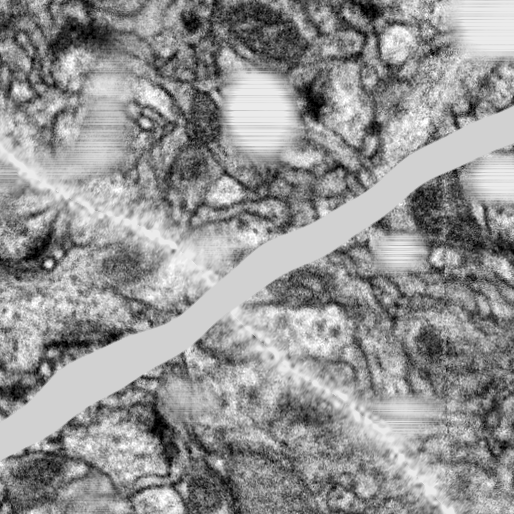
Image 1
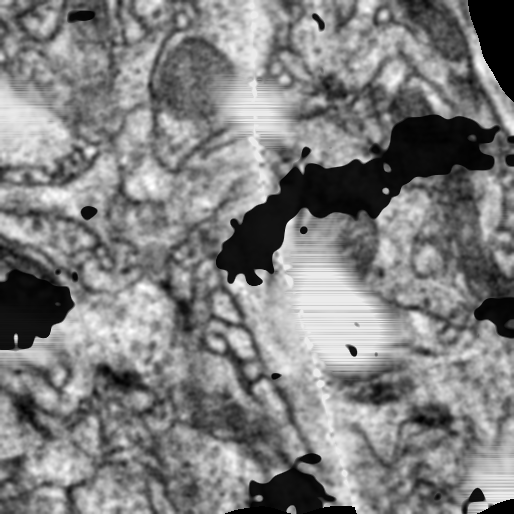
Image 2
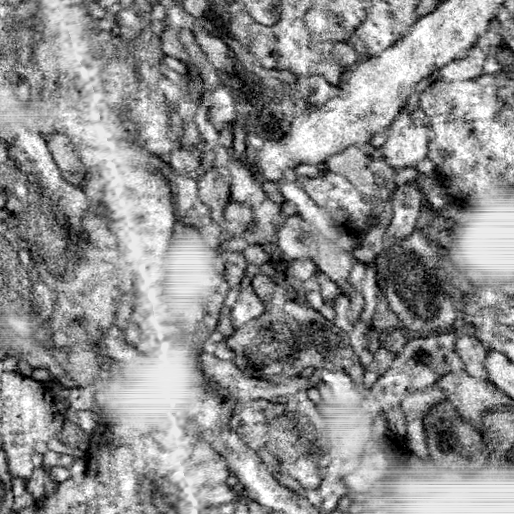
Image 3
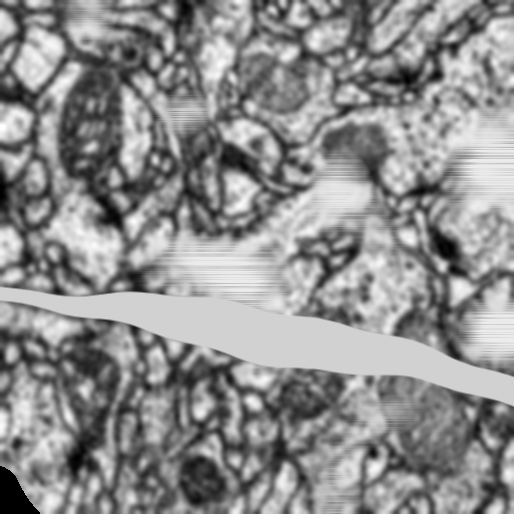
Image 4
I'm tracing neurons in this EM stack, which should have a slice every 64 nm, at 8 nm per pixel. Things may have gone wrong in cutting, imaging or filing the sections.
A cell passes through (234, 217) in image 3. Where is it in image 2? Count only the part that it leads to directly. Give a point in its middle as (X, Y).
(222, 305)

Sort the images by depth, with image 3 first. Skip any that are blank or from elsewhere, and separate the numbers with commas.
3, 1, 4, 2

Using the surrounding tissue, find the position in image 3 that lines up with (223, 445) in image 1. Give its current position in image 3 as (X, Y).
(37, 320)

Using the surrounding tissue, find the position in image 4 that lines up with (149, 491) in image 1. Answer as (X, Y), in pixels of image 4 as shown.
(502, 280)

